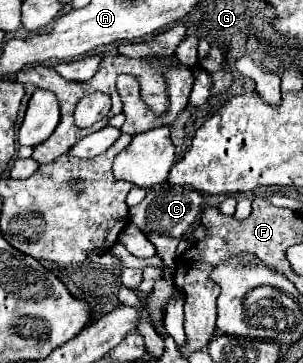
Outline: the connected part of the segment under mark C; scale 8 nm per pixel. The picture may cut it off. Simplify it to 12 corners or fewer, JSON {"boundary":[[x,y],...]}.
{"boundary":[[179,185],[147,191],[129,217],[175,265],[177,245],[193,231],[199,191]]}

